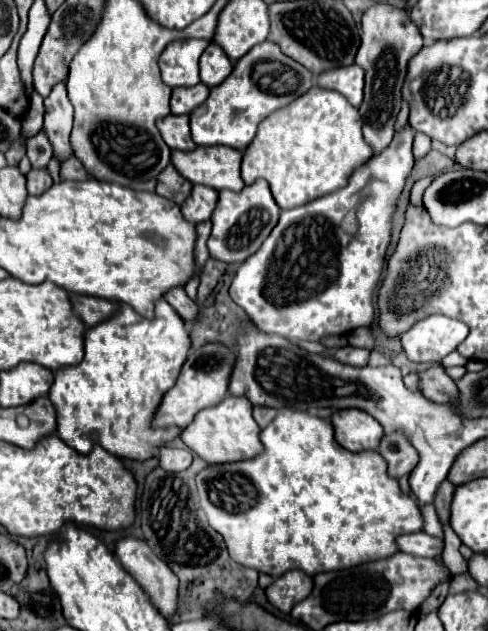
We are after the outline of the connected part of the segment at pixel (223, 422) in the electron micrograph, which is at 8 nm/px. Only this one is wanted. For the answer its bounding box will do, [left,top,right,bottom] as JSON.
[181,394,263,464]

